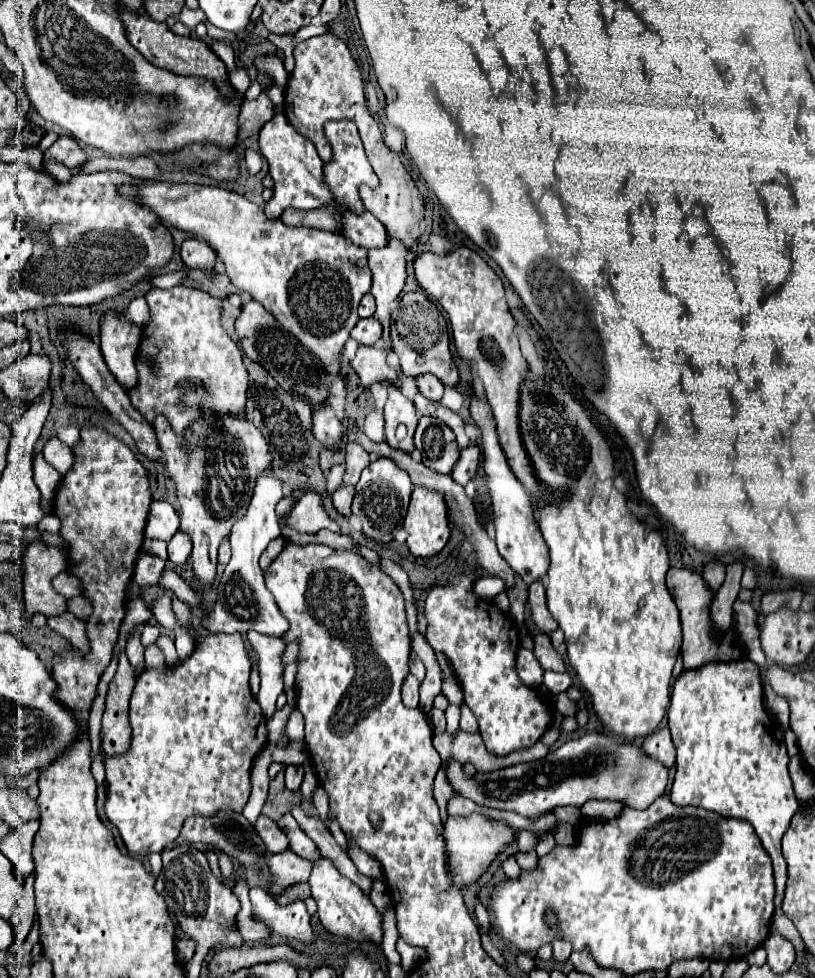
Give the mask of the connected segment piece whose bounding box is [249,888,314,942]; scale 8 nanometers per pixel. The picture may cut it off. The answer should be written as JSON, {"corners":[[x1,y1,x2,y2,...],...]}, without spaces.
{"corners":[[262,888,249,890,252,903,252,918,262,920,272,938,298,938,302,942,312,942,314,934,310,928,310,914,302,900,296,900,288,906,280,906,278,898,272,898]]}

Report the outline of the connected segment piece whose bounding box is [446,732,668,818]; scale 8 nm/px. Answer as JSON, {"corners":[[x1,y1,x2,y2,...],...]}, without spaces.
{"corners":[[584,734,582,738,568,740,558,750,536,762,524,762,494,772,478,772,468,778,462,774,458,762,446,764,448,778,460,796,490,808,512,810,526,818,550,812,556,806,580,808,586,800,626,800,634,808,646,808,652,798,664,794,668,784,668,770,642,754,632,742,616,742,604,734]]}

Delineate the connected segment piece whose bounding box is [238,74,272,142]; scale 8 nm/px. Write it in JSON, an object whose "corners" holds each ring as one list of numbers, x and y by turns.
{"corners":[[258,74,258,82,262,86,262,94,254,102,244,100,242,108,240,108,240,114,238,114,238,126,240,126,238,142,246,140,248,136,258,134,260,128,262,128,262,124,272,118,272,102,264,94,264,88,270,86,270,82,262,74]]}

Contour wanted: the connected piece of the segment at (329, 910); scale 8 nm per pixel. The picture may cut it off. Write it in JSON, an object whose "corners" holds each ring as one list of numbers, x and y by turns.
{"corners":[[320,856,320,860,316,860,312,864,312,874,310,874,308,884,312,888,314,900,318,902,320,922,328,932,332,932,336,936,346,936,352,940,374,940,374,942,382,940,380,912,354,882,348,882,348,878,344,878,336,870,336,866,332,866,332,862,328,862,328,858]]}

